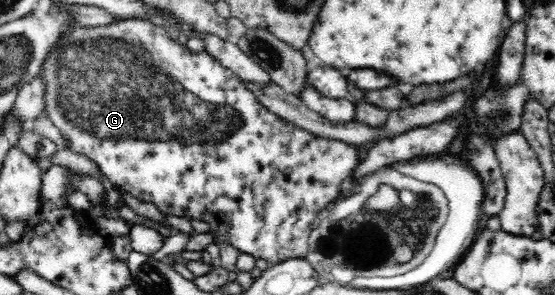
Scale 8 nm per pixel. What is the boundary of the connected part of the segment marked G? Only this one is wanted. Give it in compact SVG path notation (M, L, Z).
M134 18L116 21L108 27L74 27L44 61L41 74L47 86L44 114L69 141L67 148L70 151L87 156L97 163L109 182L141 201L151 202L161 213L208 222L212 232L217 234L222 243L235 247L239 252L250 254L255 259L262 258L270 265L290 258L304 258L307 255L308 239L314 230L314 220L321 210L340 196L342 181L352 174L364 158L365 153L362 154L359 147L348 145L341 140L320 138L270 112L260 104L254 93L244 88L241 78L233 70L224 68L204 50L196 54L190 52L185 44L170 38L167 28L148 20Z

